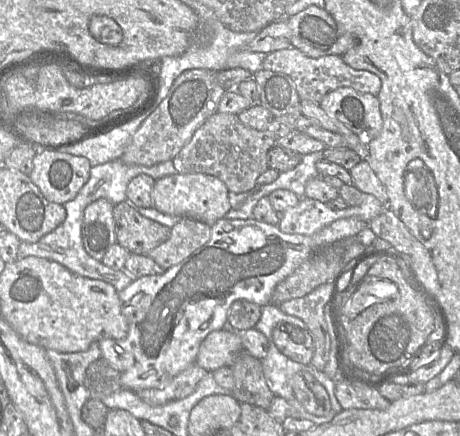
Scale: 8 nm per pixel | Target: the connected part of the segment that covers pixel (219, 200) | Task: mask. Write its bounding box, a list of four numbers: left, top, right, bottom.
[152,173,230,226]

